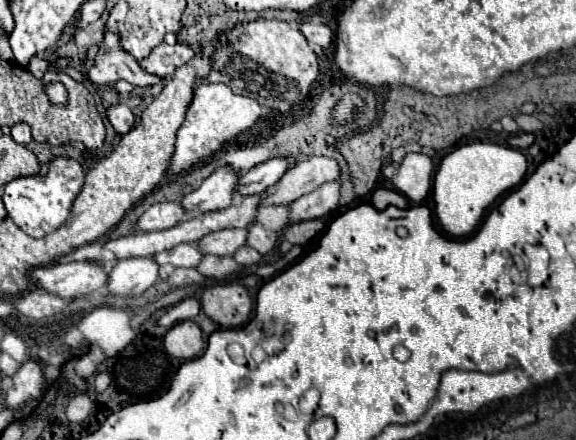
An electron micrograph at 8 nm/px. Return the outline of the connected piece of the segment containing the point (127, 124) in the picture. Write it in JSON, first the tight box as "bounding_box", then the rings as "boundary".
{"bounding_box":[107,105,135,135],"boundary":[[[127,105],[109,107],[107,109],[107,117],[109,117],[111,125],[115,127],[115,131],[121,133],[121,135],[129,133],[133,129],[133,125],[135,125],[135,115],[133,115],[133,111]]]}

